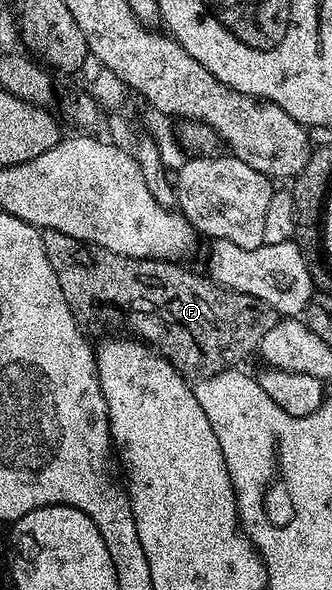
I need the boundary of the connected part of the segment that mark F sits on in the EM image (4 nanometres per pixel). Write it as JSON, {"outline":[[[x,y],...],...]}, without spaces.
{"outline":[[[45,228],[42,235],[46,258],[50,258],[54,274],[58,274],[58,286],[62,286],[77,321],[85,325],[108,324],[112,316],[100,307],[113,308],[135,339],[156,349],[189,382],[205,380],[239,365],[243,356],[259,349],[266,330],[278,319],[278,313],[266,302],[223,288],[207,275],[199,276],[183,268],[183,263],[135,260],[62,234],[57,228]]]}

